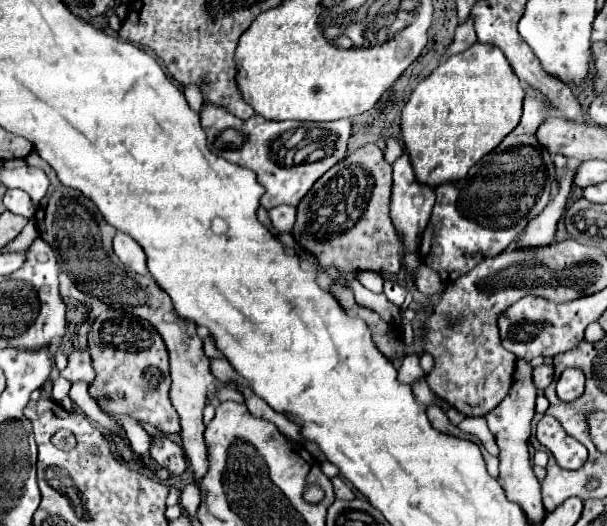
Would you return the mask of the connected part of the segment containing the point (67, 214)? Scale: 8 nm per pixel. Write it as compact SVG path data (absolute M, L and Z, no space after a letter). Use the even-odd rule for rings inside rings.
M35 150L25 158L25 162L29 166L39 166L51 180L49 192L43 204L37 208L35 222L37 222L39 236L55 250L61 270L67 272L73 278L75 286L87 296L103 302L107 308L119 308L137 314L139 318L151 322L161 334L171 362L171 380L173 380L171 402L181 418L183 450L187 452L193 464L195 482L199 482L207 472L207 446L203 440L203 432L205 432L203 408L207 402L209 386L215 382L215 378L209 370L209 358L203 352L201 338L195 332L195 322L175 316L171 298L167 296L167 292L163 292L163 288L155 284L153 278L139 276L127 270L119 262L119 258L111 248L111 240L117 234L117 230L103 220L101 212L89 198L85 198L79 190L63 186L55 176L53 168L45 160L41 160L41 156Z

